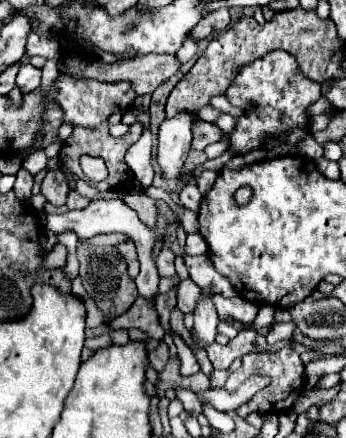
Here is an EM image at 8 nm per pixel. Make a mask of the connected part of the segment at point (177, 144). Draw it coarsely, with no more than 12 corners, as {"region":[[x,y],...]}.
{"region":[[192,114],[160,124],[158,164],[180,178],[192,142]]}

